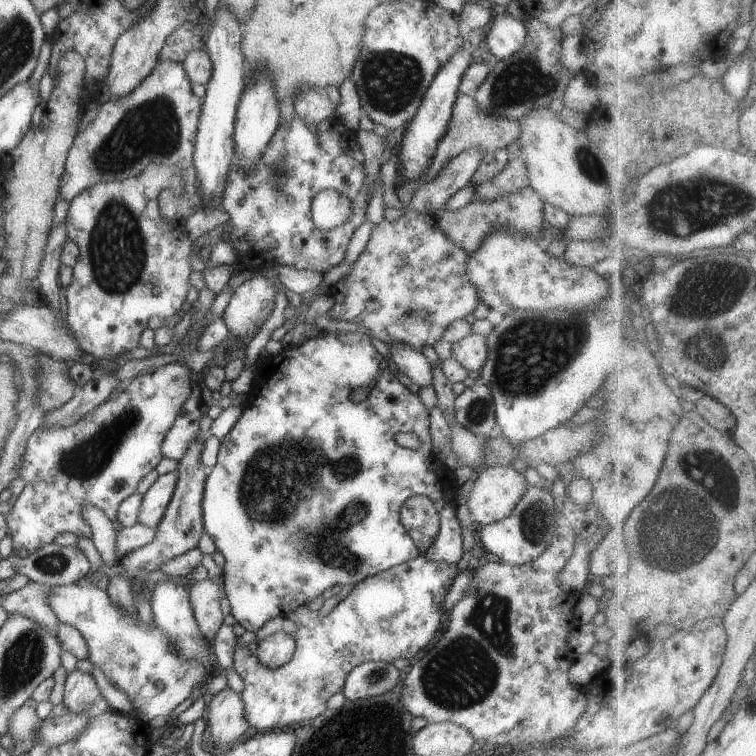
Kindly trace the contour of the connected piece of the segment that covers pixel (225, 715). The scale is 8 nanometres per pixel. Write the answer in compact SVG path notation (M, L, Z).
M225 687L212 697L205 708L204 719L215 746L228 744L232 748L250 736L243 700L232 687Z

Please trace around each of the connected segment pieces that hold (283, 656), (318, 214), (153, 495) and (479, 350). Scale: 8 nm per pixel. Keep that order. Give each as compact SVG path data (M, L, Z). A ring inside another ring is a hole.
M283 630L277 631L258 643L254 654L265 667L280 668L295 655L295 638Z
M332 190L320 192L311 205L311 219L316 228L330 230L346 221L346 211L349 206L348 198L340 196Z
M176 471L159 475L158 479L143 494L137 514L138 523L156 530L172 498L177 480Z
M478 333L466 335L452 345L451 358L476 376L488 358L487 338Z

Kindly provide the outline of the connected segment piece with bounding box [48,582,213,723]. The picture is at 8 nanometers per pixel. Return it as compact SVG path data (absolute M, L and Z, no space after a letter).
M103 582L76 585L58 585L48 592L48 602L56 613L59 621L69 624L82 633L88 647L88 659L93 666L98 666L111 684L126 693L134 708L144 711L144 715L136 715L138 720L149 723L156 716L169 716L183 700L194 692L195 688L204 688L206 677L212 676L212 663L204 666L202 663L193 663L185 659L178 651L177 646L169 636L152 619L149 623L140 620L139 613L129 613L110 596Z

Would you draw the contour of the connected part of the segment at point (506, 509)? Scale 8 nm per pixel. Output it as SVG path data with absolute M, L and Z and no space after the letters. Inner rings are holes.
M490 465L484 469L467 499L474 525L489 525L510 516L529 486L513 467Z

